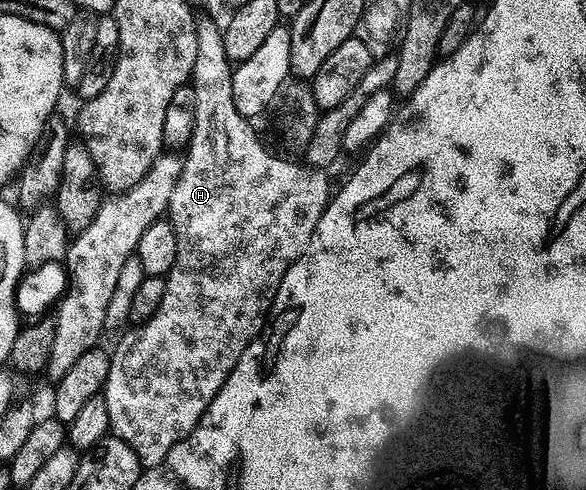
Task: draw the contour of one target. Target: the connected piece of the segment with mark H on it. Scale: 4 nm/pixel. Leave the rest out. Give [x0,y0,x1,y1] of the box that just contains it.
[101,18,333,468]

